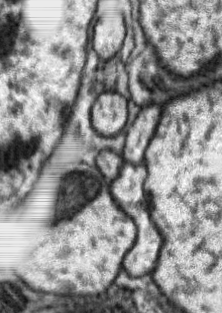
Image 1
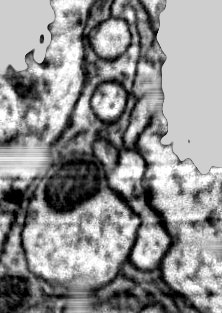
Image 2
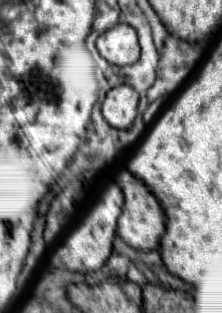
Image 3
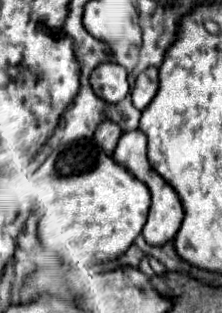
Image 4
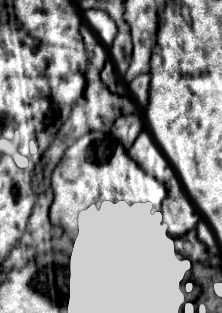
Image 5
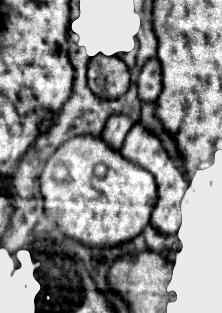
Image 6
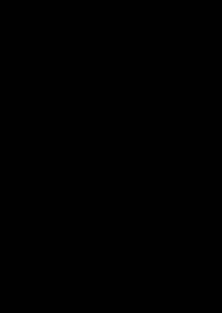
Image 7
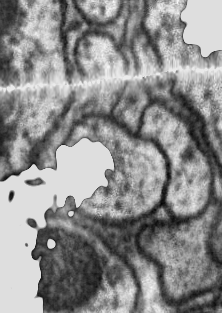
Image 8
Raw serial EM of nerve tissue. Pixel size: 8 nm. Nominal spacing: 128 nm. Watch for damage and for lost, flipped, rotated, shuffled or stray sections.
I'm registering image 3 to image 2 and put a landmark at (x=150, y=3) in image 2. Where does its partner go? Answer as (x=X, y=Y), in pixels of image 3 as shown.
(x=164, y=15)

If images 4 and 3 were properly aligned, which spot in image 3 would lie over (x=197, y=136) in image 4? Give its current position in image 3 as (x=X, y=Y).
(x=188, y=134)

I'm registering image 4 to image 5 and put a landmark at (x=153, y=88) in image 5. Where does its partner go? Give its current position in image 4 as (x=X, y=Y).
(x=163, y=73)

